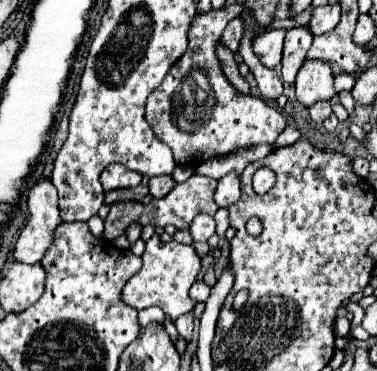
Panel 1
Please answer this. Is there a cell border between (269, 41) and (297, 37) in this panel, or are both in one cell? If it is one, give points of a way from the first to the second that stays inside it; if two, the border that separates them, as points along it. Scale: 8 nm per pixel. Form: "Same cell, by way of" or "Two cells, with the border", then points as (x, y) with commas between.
Two cells, with the border (281, 64), (283, 56), (283, 45), (287, 31)

